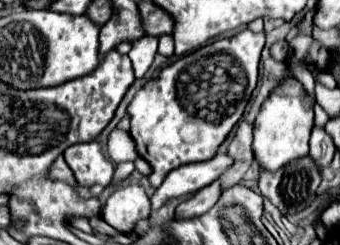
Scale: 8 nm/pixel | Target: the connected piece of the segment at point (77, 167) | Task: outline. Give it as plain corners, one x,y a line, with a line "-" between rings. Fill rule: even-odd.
98,141
76,143
64,151
68,167
74,171
78,185
110,185
114,175
114,165
104,157
102,145

